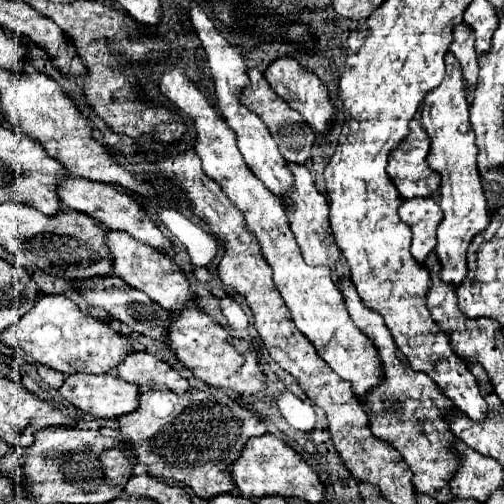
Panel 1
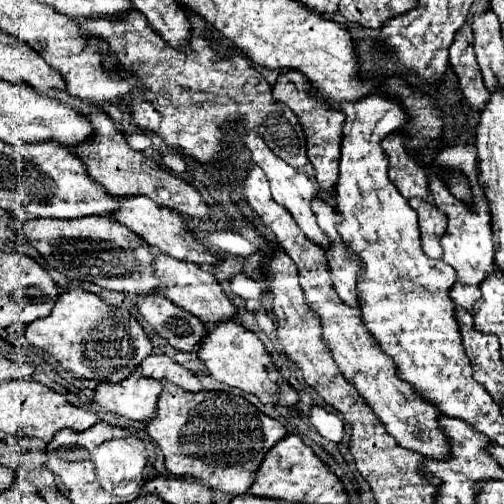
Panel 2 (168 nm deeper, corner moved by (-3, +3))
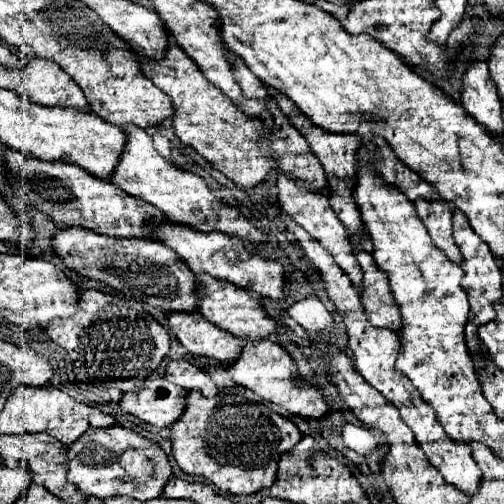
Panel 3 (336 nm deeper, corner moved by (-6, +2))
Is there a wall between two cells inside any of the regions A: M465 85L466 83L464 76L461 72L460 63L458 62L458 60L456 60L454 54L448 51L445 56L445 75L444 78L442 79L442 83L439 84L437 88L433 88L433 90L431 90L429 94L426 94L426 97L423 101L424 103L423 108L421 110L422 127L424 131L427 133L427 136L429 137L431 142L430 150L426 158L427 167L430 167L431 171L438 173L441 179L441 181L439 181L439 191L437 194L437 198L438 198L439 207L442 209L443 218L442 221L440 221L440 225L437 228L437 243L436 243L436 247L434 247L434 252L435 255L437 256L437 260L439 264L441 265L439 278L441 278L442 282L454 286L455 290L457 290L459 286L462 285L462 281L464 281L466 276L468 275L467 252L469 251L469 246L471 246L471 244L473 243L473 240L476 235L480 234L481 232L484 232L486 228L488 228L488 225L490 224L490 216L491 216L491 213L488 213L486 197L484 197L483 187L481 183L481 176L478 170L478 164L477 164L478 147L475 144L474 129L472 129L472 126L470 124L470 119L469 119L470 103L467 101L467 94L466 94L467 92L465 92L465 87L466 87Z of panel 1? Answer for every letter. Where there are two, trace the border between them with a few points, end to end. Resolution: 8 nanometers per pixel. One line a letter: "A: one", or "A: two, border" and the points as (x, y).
A: one

